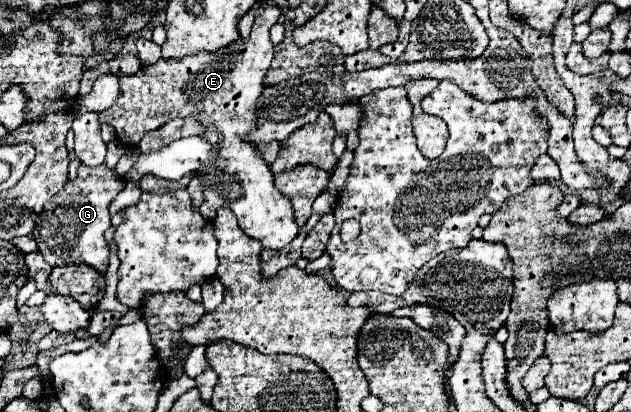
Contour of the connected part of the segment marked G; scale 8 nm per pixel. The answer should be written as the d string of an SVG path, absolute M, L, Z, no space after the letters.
M106 163L98 167L80 165L78 177L74 181L66 181L62 191L44 205L44 211L38 215L32 235L38 243L40 253L52 267L66 265L68 261L82 261L92 265L100 273L108 269L110 247L104 239L104 231L110 227L108 207L114 197L124 189L124 185L124 179L120 179L116 171L110 169Z

